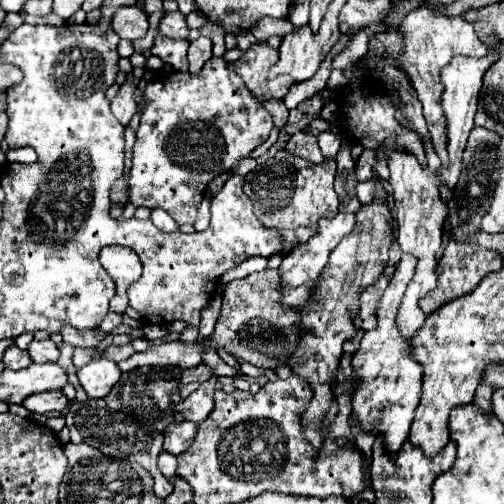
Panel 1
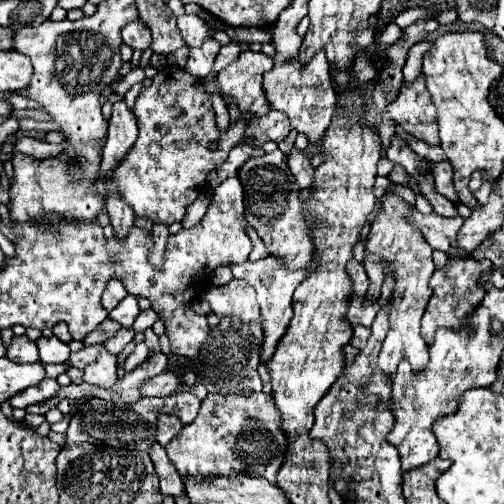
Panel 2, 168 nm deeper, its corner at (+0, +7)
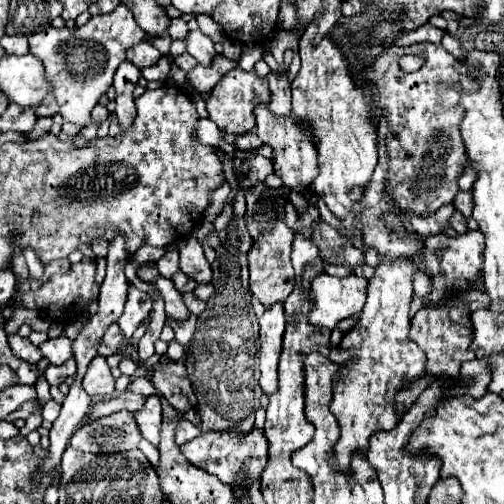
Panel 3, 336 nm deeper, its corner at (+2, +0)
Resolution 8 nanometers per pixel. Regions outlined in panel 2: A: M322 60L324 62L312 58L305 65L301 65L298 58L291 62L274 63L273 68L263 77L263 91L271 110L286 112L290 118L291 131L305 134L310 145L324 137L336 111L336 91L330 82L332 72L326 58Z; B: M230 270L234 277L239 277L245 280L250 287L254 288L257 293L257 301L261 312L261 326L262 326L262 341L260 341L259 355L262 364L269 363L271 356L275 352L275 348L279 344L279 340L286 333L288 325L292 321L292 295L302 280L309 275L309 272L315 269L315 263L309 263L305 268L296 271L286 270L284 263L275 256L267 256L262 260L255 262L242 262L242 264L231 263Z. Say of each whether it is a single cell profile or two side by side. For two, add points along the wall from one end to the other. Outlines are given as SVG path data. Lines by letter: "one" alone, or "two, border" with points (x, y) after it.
A: one
B: one

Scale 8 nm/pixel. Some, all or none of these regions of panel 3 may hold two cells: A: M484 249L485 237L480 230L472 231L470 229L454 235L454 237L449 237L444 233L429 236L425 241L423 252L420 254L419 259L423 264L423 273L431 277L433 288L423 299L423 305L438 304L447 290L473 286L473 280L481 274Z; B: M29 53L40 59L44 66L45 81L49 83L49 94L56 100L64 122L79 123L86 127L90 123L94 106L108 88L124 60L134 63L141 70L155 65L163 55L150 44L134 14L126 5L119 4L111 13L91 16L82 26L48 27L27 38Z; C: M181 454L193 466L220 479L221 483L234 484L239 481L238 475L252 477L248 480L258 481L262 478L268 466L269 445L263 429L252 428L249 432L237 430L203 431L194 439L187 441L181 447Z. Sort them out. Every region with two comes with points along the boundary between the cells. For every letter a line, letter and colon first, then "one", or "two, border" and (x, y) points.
A: one
B: two, border (143, 36), (126, 51), (127, 59)
C: one

